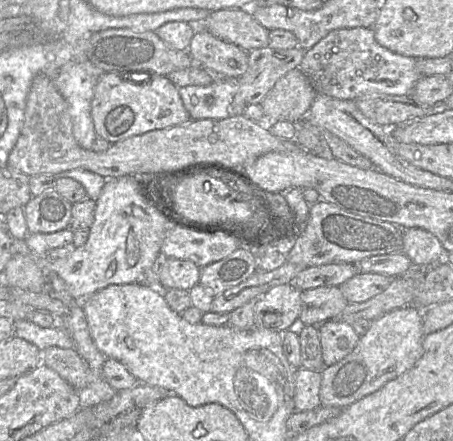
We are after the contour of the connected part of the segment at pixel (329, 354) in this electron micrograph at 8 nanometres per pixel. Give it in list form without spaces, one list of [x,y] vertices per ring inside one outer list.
[[[332,319],[318,326],[324,366],[330,366],[347,356],[357,345],[360,336],[351,323]]]

